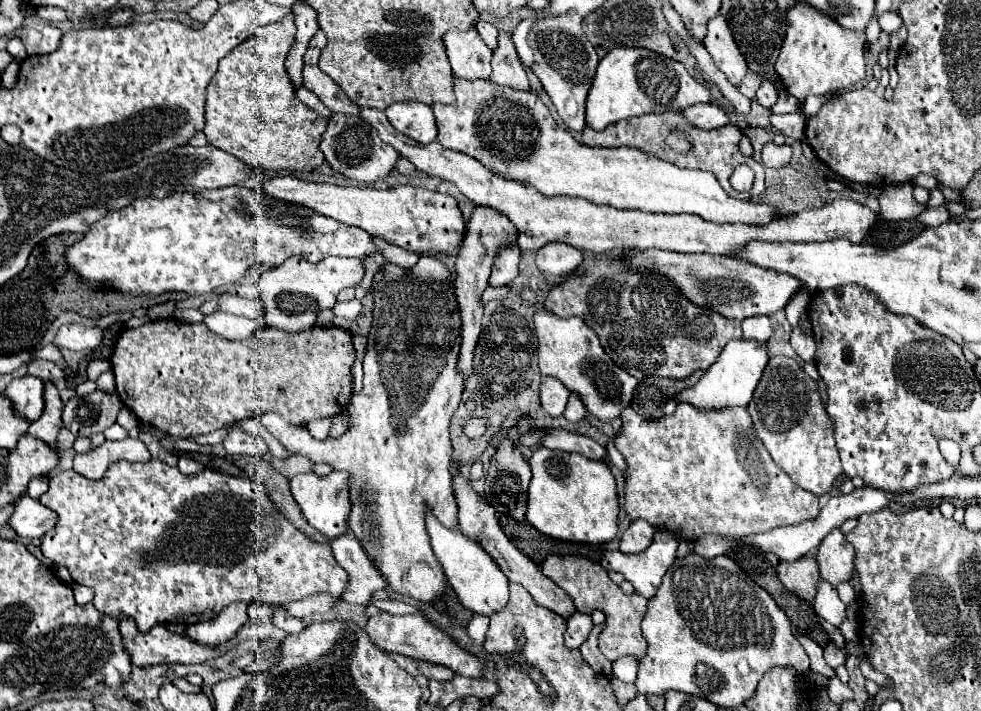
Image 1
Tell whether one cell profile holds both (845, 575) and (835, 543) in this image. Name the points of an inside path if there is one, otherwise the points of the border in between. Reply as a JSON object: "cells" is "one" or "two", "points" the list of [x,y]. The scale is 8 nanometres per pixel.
{"cells":"one","points":[[843,573]]}

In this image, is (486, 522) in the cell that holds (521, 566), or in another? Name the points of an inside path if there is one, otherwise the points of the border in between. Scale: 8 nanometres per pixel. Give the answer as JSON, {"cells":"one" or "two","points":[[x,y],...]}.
{"cells":"one","points":[[503,543]]}

